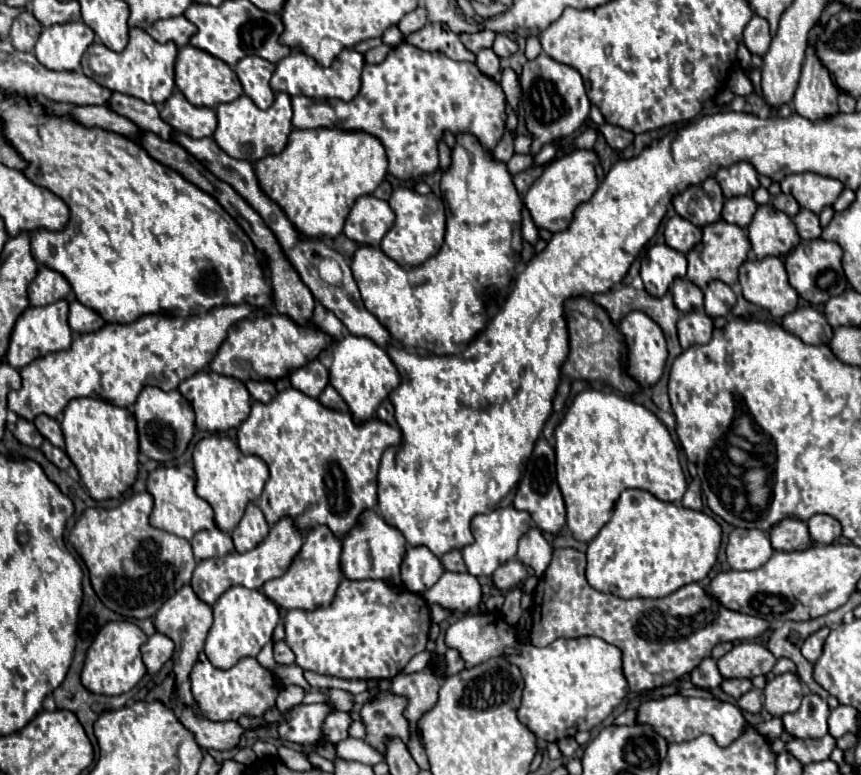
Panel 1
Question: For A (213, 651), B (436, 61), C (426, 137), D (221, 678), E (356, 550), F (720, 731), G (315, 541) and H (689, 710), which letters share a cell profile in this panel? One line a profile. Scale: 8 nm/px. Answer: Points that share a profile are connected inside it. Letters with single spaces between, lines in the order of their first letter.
A
B C
D
E
F H
G

